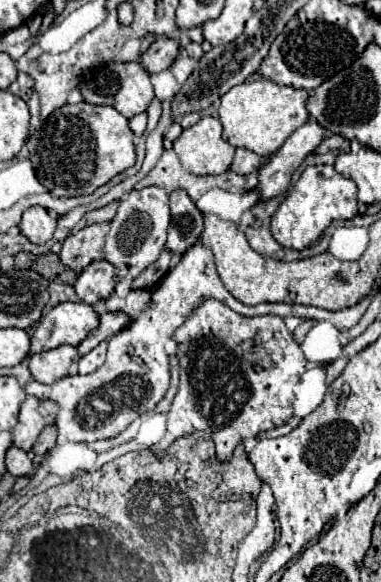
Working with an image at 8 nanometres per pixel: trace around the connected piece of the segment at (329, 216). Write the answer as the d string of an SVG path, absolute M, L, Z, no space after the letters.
M329 164L307 166L303 170L299 182L293 186L293 190L277 206L277 210L271 218L271 234L281 246L293 248L293 250L303 250L303 248L311 246L331 222L351 220L353 216L357 216L357 186L355 186L355 182L349 178L343 178Z

